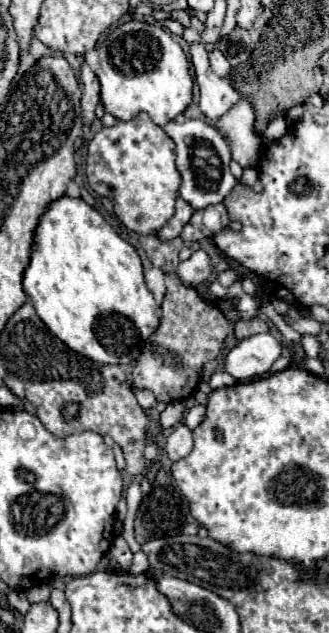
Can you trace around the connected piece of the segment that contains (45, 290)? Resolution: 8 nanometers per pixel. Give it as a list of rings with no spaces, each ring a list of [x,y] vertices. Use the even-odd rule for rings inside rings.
[[[61,196],[43,212],[35,228],[29,264],[23,272],[23,290],[35,306],[37,316],[59,340],[63,340],[71,350],[99,364],[133,366],[131,362],[139,356],[143,342],[151,336],[151,330],[155,330],[159,322],[157,304],[145,286],[143,266],[137,250],[123,240],[83,198]]]

